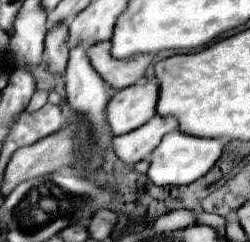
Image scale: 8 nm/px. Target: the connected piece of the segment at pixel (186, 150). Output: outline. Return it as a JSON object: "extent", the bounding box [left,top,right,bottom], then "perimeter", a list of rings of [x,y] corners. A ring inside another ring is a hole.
{"extent":[147,130,227,186],"perimeter":[[[175,130],[175,132],[167,134],[161,140],[161,144],[155,148],[155,152],[151,154],[151,168],[149,168],[147,176],[157,186],[191,184],[191,182],[203,178],[215,166],[215,162],[221,158],[225,144],[227,142],[221,138],[199,138],[199,136],[191,136],[191,134]]]}

